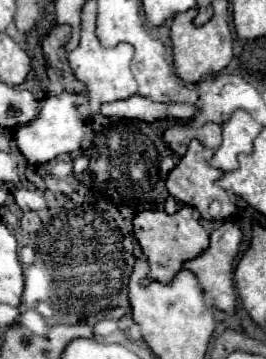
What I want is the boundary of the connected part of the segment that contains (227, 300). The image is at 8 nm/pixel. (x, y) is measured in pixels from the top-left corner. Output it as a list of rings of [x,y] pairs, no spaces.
[[[225,222],[223,226],[215,228],[209,238],[211,238],[209,248],[201,256],[197,256],[193,260],[187,260],[183,264],[183,268],[191,270],[197,276],[199,284],[209,294],[209,298],[211,298],[211,302],[213,302],[215,308],[219,308],[219,310],[223,310],[227,314],[233,314],[235,312],[235,302],[237,302],[235,284],[233,284],[233,268],[235,268],[235,258],[239,254],[239,246],[241,246],[243,234],[241,234],[241,230],[235,224]]]

